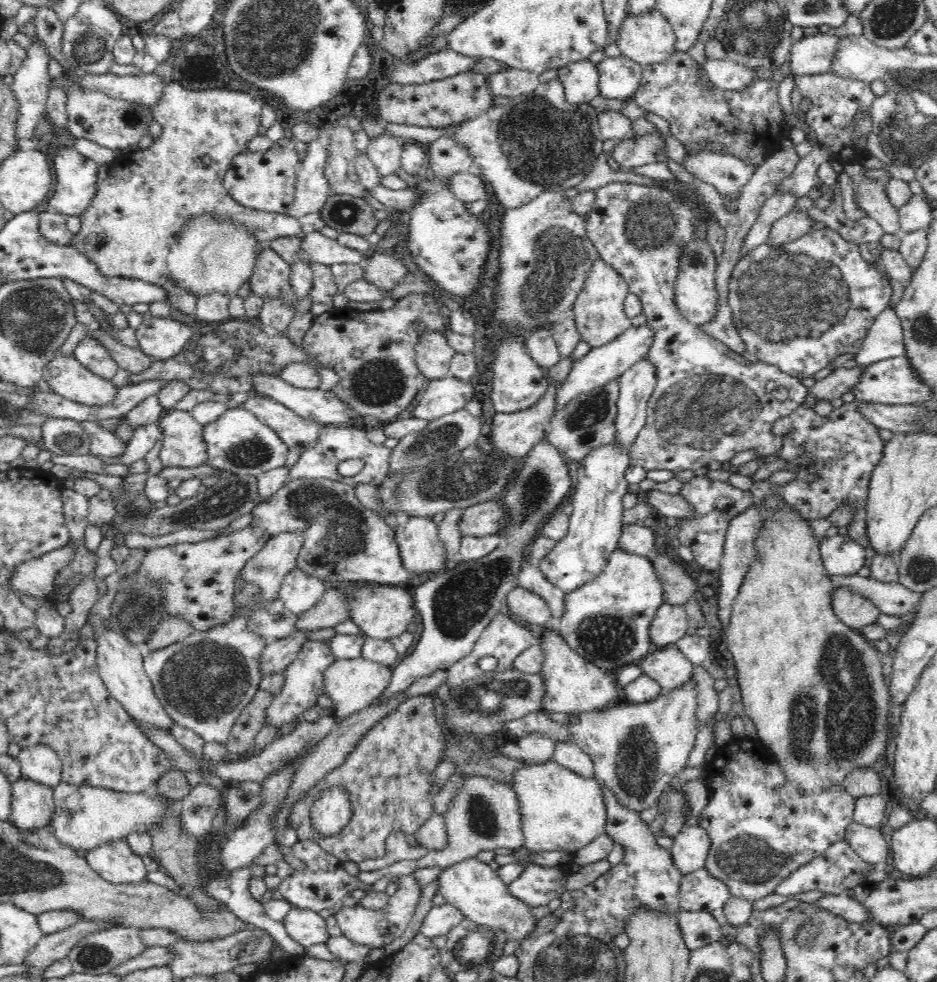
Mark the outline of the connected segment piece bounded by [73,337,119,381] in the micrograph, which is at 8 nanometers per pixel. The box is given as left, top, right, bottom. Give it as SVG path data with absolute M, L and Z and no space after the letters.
M84 337L73 356L90 373L108 381L112 381L119 369L110 352L94 337Z

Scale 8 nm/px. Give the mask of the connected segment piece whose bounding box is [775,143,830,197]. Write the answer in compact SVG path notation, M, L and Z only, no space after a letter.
M820 143L812 146L812 151L796 165L794 172L782 180L775 192L807 196L817 180L816 172L822 162L829 160L829 150Z

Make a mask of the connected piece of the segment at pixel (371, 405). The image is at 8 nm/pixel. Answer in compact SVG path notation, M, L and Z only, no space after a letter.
M410 293L386 310L331 308L314 318L304 336L302 349L341 379L330 392L352 407L356 414L374 424L391 422L412 404L420 390L424 390L426 378L415 362L416 346L422 336L446 332L441 306L433 294Z

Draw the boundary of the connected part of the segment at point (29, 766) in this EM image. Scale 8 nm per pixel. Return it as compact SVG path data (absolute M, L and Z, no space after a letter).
M46 744L23 747L19 752L18 762L18 776L52 788L61 783L62 761L58 753Z

